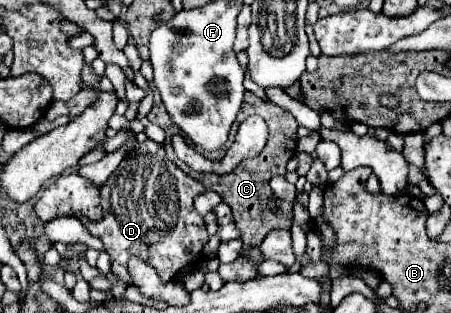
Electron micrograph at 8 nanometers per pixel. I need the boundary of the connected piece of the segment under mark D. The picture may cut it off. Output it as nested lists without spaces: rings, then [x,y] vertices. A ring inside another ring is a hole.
[[[147,139],[127,153],[127,159],[115,169],[115,175],[101,187],[103,219],[89,221],[83,215],[77,215],[77,219],[91,235],[103,241],[103,247],[111,255],[113,273],[125,283],[129,283],[127,259],[131,255],[151,263],[163,281],[173,281],[183,265],[203,259],[201,251],[209,241],[205,221],[193,207],[195,195],[203,191],[205,187],[197,179],[183,173],[165,157],[161,143]]]

